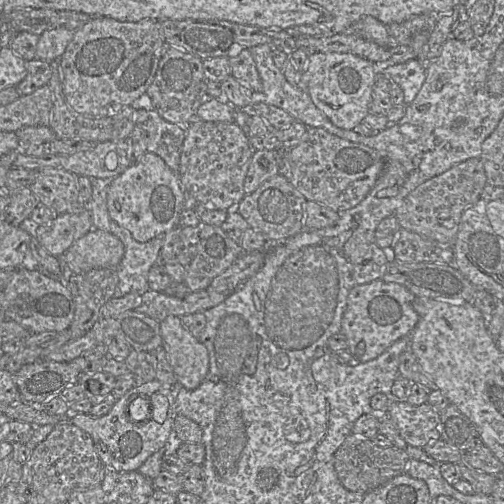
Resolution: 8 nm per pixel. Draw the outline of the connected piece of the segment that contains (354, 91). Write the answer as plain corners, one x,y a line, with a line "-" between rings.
310,52
302,72
304,91
334,125
354,130
370,113
376,65
351,53

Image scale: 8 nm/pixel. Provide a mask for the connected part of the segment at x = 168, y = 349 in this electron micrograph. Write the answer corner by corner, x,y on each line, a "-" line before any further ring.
178,316
160,322
162,347
176,376
178,387
196,389
209,371
206,347
183,325

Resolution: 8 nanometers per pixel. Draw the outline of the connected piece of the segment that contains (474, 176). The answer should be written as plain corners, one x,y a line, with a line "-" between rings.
480,158
467,159
416,187
404,199
394,216
401,228
444,245
450,245
454,250
462,214
481,198
486,184
487,177

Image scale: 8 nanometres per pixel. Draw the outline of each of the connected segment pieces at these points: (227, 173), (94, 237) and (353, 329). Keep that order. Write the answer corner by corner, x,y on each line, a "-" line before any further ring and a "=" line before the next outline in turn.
193,121
186,126
178,172
180,183
198,204
226,211
246,195
244,180
253,152
247,136
235,122
=
92,229
76,240
64,253
64,259
75,275
94,268
114,269
124,255
122,241
113,234
=
382,279
354,285
348,295
341,325
351,355
361,363
368,362
380,356
398,339
410,335
419,321
413,308
415,298
404,286

